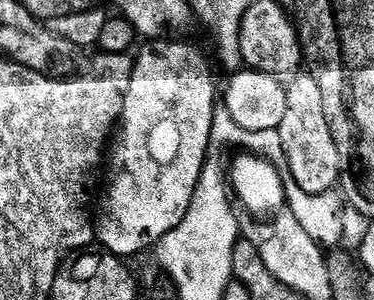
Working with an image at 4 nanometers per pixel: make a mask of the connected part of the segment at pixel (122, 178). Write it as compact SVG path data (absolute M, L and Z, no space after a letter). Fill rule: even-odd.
M155 39L143 50L138 50L139 57L134 58L135 66L129 79L129 91L125 95L125 107L121 124L117 129L117 136L113 141L113 148L109 153L109 168L105 173L105 189L107 185L107 198L103 201L103 210L97 213L97 241L106 252L112 253L114 257L132 259L138 253L143 253L147 248L155 247L163 236L173 231L183 219L186 212L189 211L189 205L193 200L194 188L197 187L198 179L201 177L202 167L206 162L207 148L210 145L211 128L213 127L214 109L217 104L217 89L215 93L215 81L211 78L211 69L207 66L207 61L189 45L178 45L175 41L163 41L164 39Z

